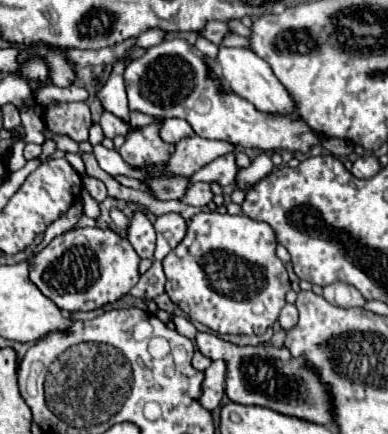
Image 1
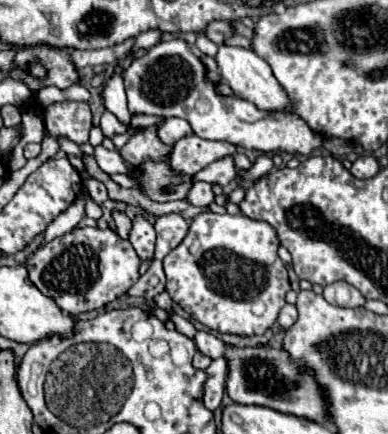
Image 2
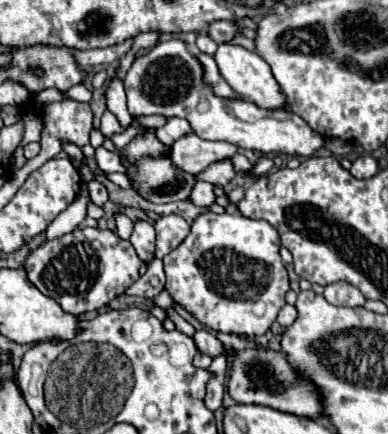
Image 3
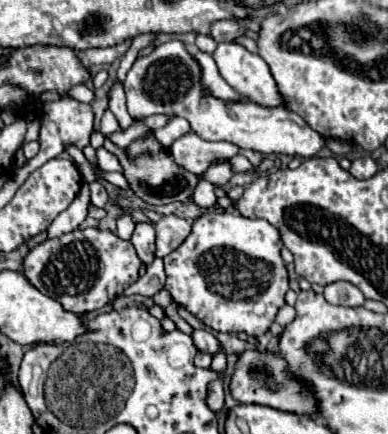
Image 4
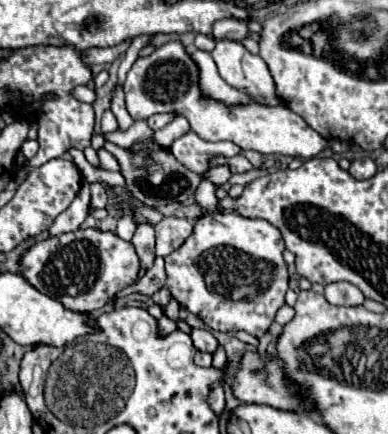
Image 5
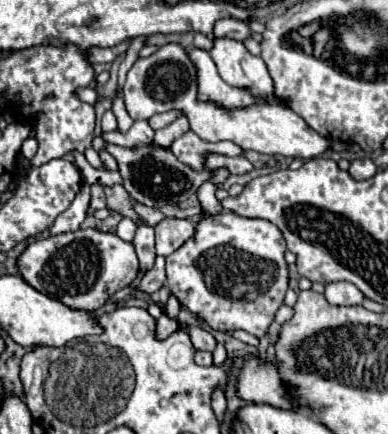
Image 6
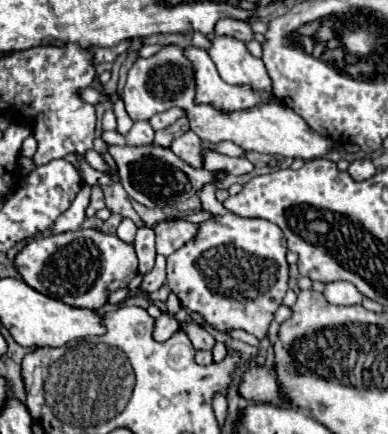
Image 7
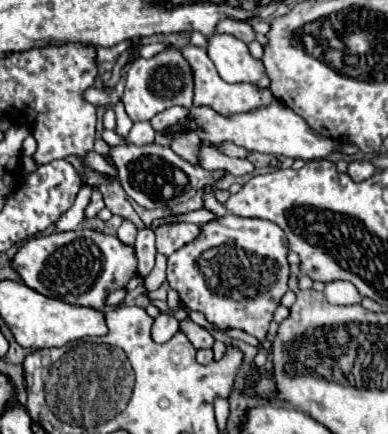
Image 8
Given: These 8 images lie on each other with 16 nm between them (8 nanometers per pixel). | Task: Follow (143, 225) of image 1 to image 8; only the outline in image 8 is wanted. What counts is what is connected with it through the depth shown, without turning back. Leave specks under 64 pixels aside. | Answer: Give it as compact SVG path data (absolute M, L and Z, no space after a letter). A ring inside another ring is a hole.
M144 228L138 232L136 238L136 258L138 258L138 274L144 278L152 272L154 268L154 256L156 256L156 246L154 246L154 232L150 228Z

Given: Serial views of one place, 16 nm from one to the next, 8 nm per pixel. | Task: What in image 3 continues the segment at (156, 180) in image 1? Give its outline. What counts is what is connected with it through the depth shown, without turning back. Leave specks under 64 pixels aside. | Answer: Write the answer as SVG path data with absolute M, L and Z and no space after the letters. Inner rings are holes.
M110 138L104 140L104 148L110 150L110 152L116 152L116 154L120 156L120 160L122 160L122 164L124 164L124 168L126 168L124 174L126 174L128 180L132 182L132 188L134 188L144 200L148 200L148 202L152 202L152 204L168 204L168 202L176 202L176 200L188 200L188 196L190 196L194 184L198 182L194 174L184 172L182 168L178 168L178 166L172 162L172 158L170 158L168 154L142 156L142 158L136 160L136 162L128 162L126 156L122 154L122 150L116 148L116 146L110 142Z

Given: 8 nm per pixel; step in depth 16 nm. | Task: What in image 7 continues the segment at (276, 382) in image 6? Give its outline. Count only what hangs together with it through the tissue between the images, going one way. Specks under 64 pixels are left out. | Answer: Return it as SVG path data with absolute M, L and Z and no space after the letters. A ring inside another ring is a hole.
M256 362L250 364L248 372L244 374L244 382L240 388L240 394L244 398L254 398L262 402L272 402L272 404L284 404L280 398L280 390L276 384L276 374L274 368L264 368L256 366Z

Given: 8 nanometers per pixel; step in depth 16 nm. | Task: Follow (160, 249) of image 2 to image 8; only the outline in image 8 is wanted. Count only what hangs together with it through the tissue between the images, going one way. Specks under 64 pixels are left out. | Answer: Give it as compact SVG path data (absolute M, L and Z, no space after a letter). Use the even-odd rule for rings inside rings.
M170 224L170 226L160 226L156 230L156 250L170 256L178 248L186 246L188 242L196 240L200 236L200 226L196 224Z

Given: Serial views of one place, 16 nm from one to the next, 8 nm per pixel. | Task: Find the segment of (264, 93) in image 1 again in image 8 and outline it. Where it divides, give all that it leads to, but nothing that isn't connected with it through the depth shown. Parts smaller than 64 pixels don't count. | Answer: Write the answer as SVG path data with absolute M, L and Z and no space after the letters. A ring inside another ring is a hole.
M212 34L206 48L218 74L226 82L252 82L258 88L268 88L270 80L264 74L260 60L254 60L248 46L232 34Z

